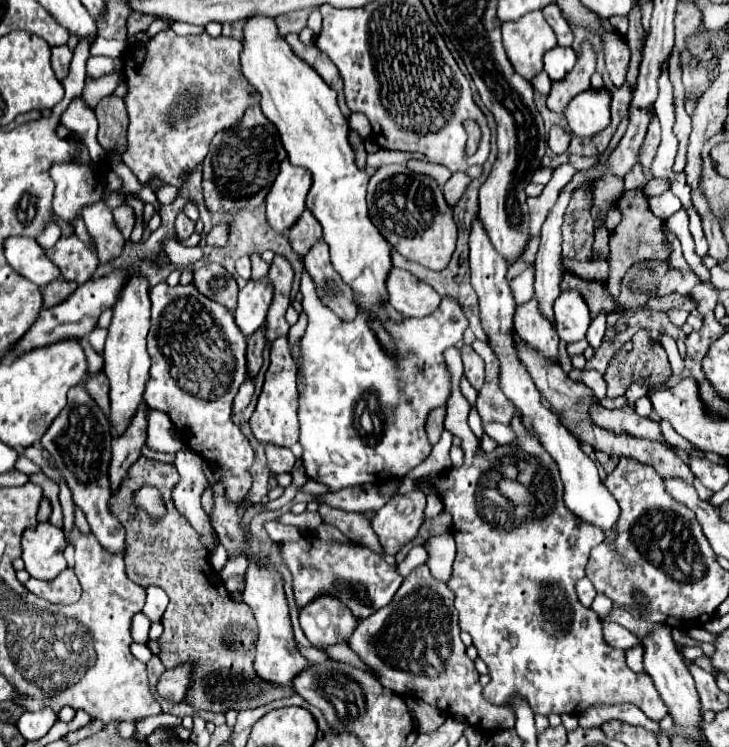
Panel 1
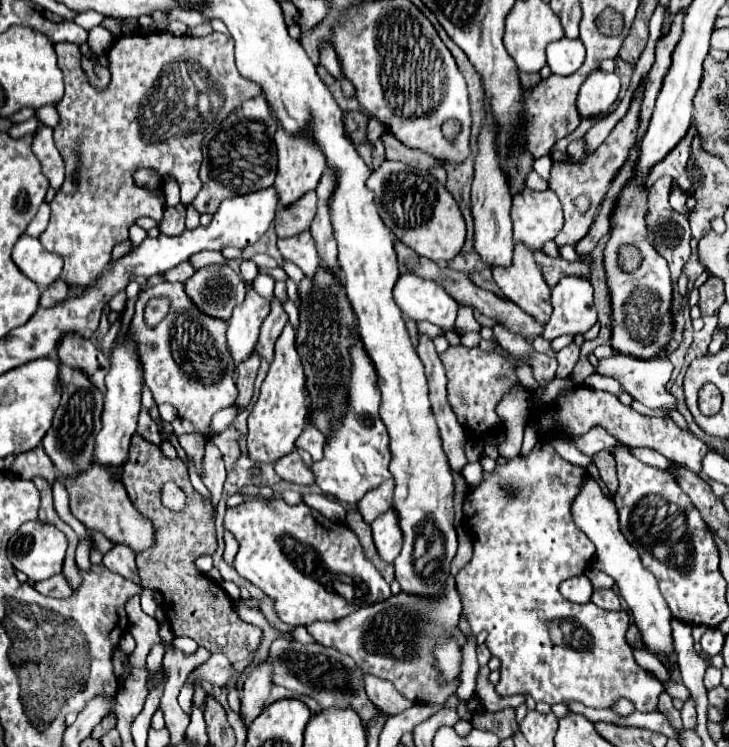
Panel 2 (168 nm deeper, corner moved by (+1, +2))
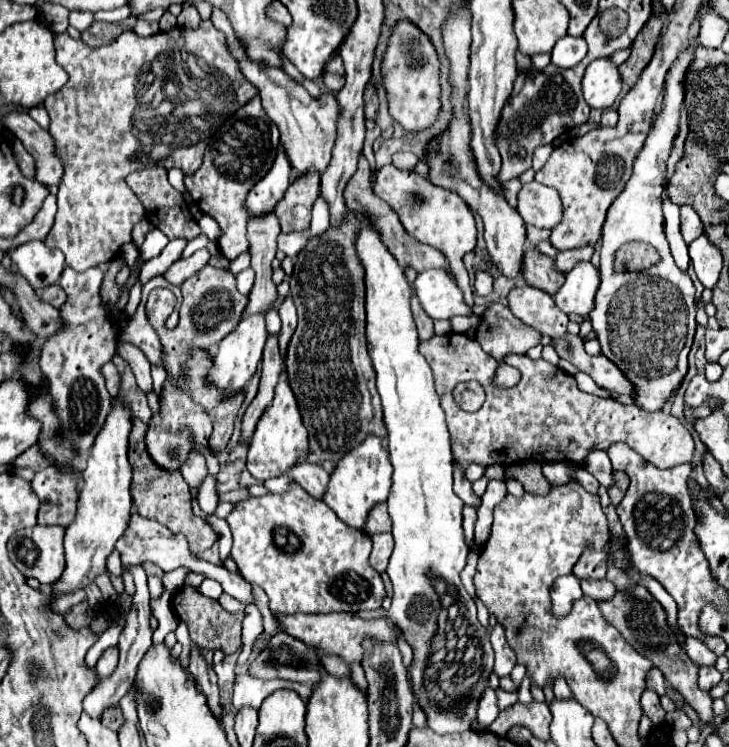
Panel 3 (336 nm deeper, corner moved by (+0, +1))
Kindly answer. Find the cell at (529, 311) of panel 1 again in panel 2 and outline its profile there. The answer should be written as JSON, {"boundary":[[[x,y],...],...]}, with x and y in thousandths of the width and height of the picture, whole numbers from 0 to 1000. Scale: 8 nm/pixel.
{"boundary":[[[705,329],[705,351],[700,359],[678,359],[678,378],[691,396],[711,407],[738,434],[749,434],[757,420],[754,386],[746,378],[741,359],[719,329]]]}

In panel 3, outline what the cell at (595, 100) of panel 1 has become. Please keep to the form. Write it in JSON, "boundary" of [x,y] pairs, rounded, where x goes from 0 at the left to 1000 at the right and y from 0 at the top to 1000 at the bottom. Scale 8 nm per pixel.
{"boundary":[[[816,79],[808,84],[800,103],[800,127],[813,146],[835,146],[852,124],[849,90],[835,79]]]}

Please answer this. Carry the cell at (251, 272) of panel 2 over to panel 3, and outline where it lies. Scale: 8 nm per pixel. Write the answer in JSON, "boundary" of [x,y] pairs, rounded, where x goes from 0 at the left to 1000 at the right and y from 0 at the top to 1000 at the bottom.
{"boundary":[[[344,357],[336,360],[336,363],[331,363],[331,365],[325,368],[325,387],[328,387],[328,392],[342,395],[342,390],[344,390],[344,384],[347,384],[347,373],[350,373],[350,365],[347,365]]]}

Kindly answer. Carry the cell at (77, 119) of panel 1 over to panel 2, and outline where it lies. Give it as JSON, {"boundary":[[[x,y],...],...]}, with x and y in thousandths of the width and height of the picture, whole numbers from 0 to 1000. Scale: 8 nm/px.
{"boundary":[[[60,142],[60,145],[52,145],[49,147],[49,158],[60,166],[60,169],[69,169],[74,171],[80,166],[80,147],[74,142]]]}

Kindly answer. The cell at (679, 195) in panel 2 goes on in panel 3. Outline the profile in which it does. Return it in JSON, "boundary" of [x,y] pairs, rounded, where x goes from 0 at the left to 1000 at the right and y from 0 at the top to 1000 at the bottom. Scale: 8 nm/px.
{"boundary":[[[945,274],[934,277],[934,312],[942,325],[948,325],[959,315],[964,315],[964,299],[962,299],[959,288],[951,282],[951,277],[945,277]]]}

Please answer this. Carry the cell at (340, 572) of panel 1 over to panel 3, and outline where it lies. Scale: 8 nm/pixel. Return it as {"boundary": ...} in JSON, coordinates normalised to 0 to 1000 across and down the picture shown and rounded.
{"boundary":[[[405,644],[394,657],[380,663],[361,663],[353,668],[336,668],[322,676],[322,684],[311,692],[320,716],[317,746],[328,759],[336,778],[355,783],[366,799],[369,813],[377,821],[490,821],[495,815],[520,815],[528,802],[525,775],[506,756],[509,719],[501,711],[476,705],[460,687],[418,660]]]}

